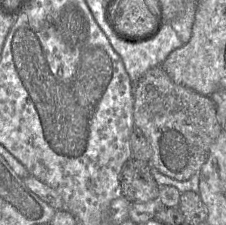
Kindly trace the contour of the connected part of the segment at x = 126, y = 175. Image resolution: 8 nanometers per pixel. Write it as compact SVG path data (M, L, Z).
M131 158L120 174L121 196L131 203L142 203L158 200L159 189L152 175L150 162Z

